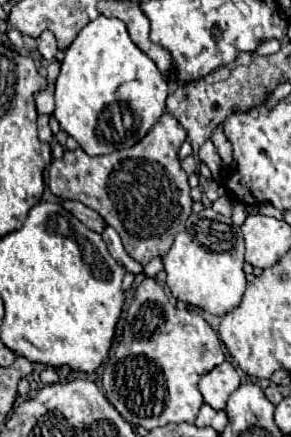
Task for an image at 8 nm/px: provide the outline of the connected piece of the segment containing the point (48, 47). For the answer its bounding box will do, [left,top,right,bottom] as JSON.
[38,31,58,61]

